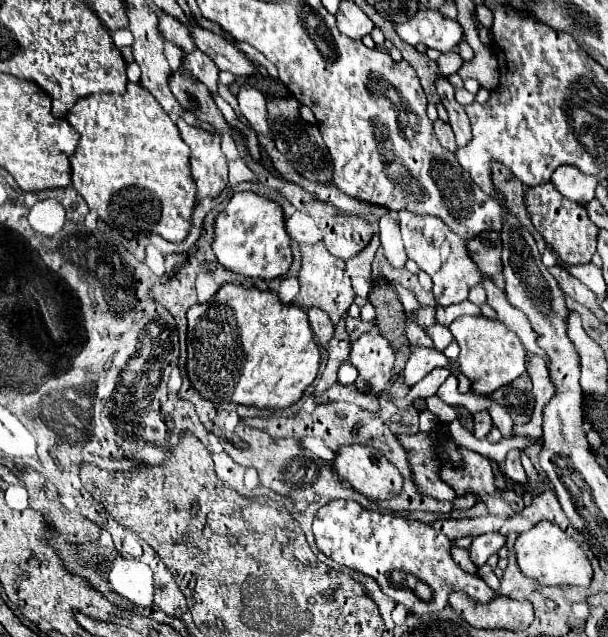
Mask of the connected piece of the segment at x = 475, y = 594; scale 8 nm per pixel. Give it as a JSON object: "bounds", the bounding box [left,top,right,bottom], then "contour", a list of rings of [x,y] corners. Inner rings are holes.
{"bounds":[313,500,495,614],"contour":[[[331,500],[325,504],[313,522],[313,534],[317,548],[337,564],[343,564],[355,572],[371,576],[385,596],[403,604],[409,612],[433,614],[441,612],[447,606],[451,592],[465,592],[479,604],[491,602],[495,592],[479,580],[463,572],[451,558],[451,542],[445,534],[437,532],[429,524],[415,522],[411,524],[395,514],[369,512],[351,500]],[[423,582],[429,586],[431,596],[417,596],[415,584]]]}

